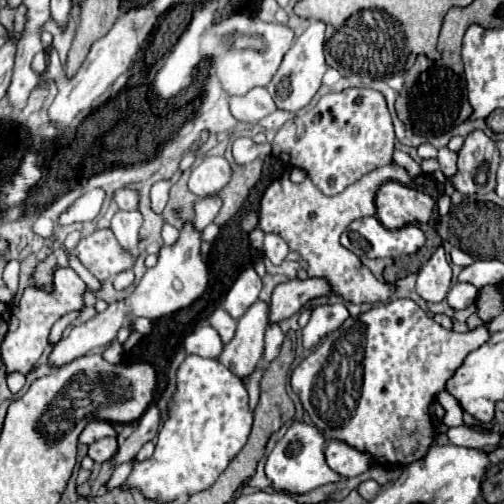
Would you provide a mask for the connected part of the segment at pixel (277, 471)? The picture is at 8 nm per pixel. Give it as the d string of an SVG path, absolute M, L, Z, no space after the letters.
M293 423L287 433L283 435L283 439L275 445L275 449L271 451L267 465L265 465L265 475L271 481L273 489L277 493L295 493L295 495L305 495L309 491L313 491L319 485L325 483L333 483L339 481L341 477L331 471L325 463L325 455L323 455L323 445L325 445L325 435L307 423Z

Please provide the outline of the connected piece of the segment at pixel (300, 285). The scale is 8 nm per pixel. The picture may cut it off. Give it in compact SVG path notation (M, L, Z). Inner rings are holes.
M291 279L273 289L269 303L269 323L279 323L299 313L309 299L329 295L329 285L323 279Z

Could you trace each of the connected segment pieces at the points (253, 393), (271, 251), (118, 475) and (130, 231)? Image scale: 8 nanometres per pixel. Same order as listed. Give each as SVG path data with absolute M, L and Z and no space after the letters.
M257 369L251 377L249 377L249 381L245 381L247 383L247 391L249 391L249 409L253 411L253 407L257 405L257 401L259 401L259 379L261 379L261 375L263 375L263 369Z
M267 233L265 235L265 243L263 243L263 253L265 253L265 257L271 259L271 263L279 265L287 257L289 247L287 247L287 243L279 235Z
M131 459L131 463L121 463L119 467L115 467L115 471L113 471L113 475L111 475L109 483L107 483L107 489L119 487L121 483L125 483L125 479L127 479L129 473L131 473L131 467L133 467L133 459Z
M119 211L111 221L111 231L115 233L115 239L119 239L119 245L131 255L137 253L141 221L143 219L139 211Z

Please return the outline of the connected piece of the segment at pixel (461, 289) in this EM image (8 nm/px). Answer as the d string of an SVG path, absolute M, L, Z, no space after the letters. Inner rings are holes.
M457 283L457 285L451 287L451 291L447 295L447 303L455 311L459 311L459 309L465 309L471 303L475 303L477 293L479 293L479 289L475 285L471 285L471 283Z

